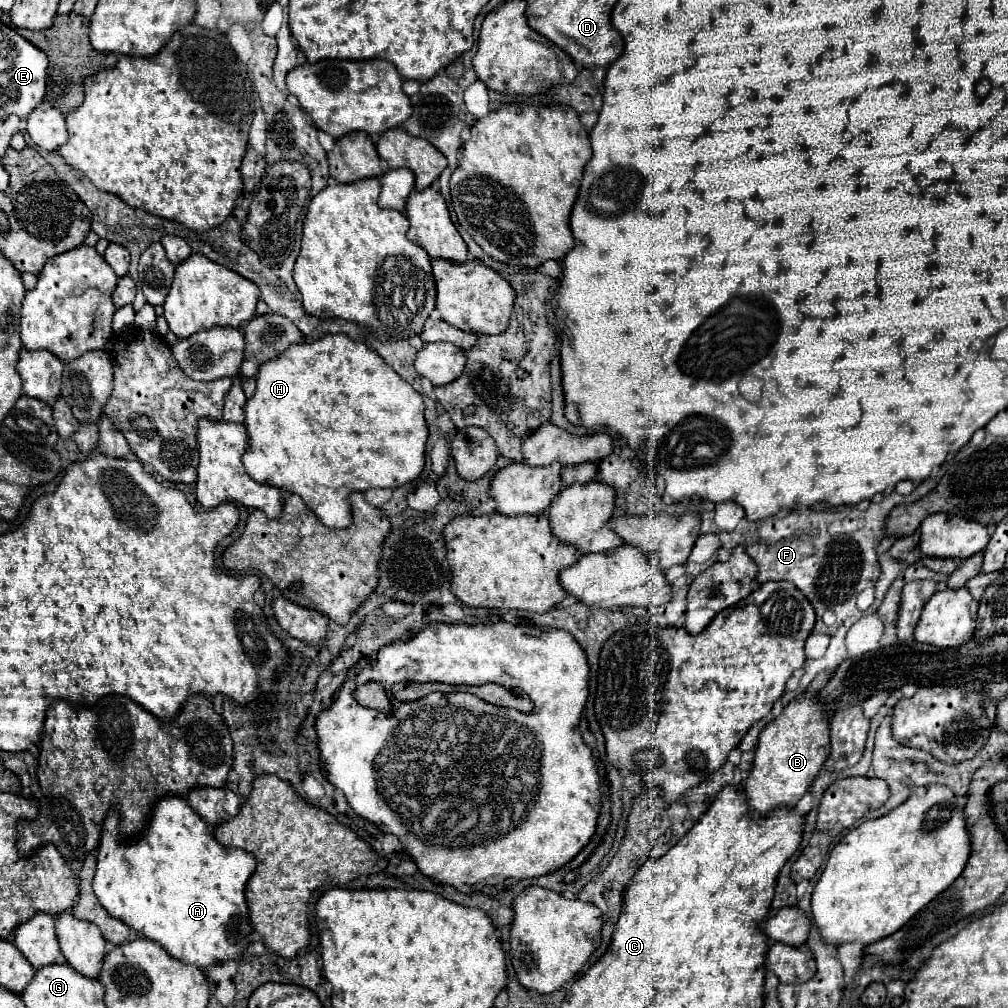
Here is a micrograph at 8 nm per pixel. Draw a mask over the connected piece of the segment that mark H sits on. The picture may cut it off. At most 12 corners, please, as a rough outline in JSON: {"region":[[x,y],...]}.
{"region":[[345,334],[245,404],[253,480],[347,528],[425,464],[423,398]]}

